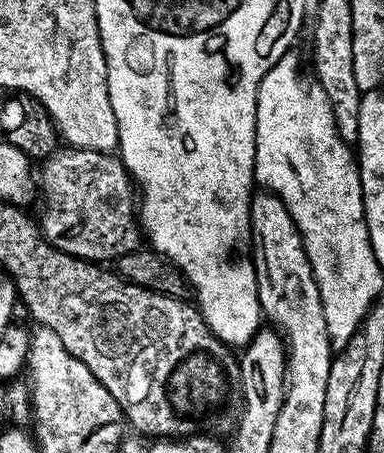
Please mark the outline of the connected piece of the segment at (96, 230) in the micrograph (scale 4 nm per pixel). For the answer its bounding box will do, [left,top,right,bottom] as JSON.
[38,148,142,264]

